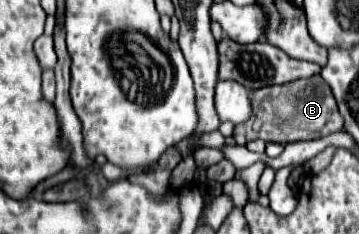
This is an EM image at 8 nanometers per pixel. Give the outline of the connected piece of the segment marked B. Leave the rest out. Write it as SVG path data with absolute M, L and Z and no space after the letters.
M322 76L300 78L284 86L266 86L252 94L252 118L246 124L234 128L236 144L244 144L256 138L264 142L290 144L296 140L314 140L342 130L342 116L336 100Z

